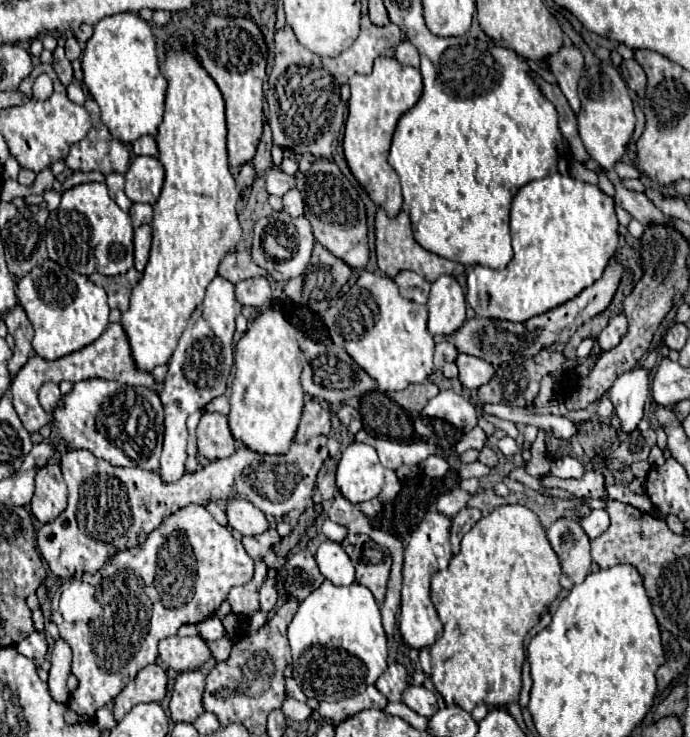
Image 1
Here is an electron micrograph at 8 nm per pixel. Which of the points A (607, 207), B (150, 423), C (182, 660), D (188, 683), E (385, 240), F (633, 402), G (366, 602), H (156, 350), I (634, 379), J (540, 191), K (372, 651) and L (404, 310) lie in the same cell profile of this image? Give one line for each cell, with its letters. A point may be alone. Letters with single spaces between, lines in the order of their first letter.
A J
B
C
D
E
F I
G K
H
L

